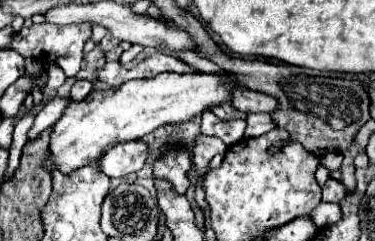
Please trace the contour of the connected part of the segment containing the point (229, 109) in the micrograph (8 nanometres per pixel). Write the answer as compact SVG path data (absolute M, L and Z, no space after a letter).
M230 104L216 106L216 108L212 108L212 112L214 112L220 120L234 120L234 118L246 118L246 116L248 116L246 112L240 112L240 110L236 110L234 106L230 106Z

